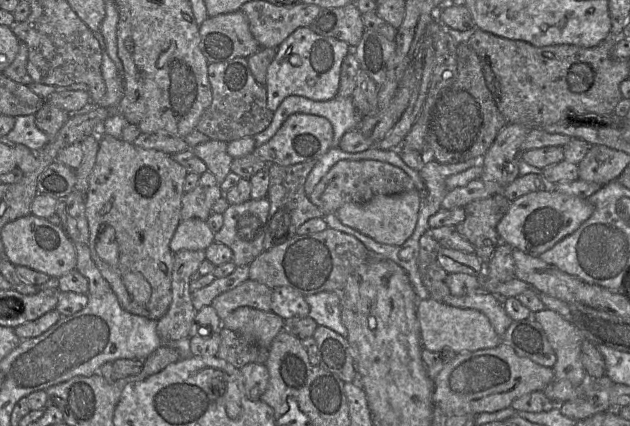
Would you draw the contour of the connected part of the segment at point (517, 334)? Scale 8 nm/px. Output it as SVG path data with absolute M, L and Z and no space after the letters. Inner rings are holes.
M532 317L513 321L502 337L502 341L514 351L533 362L553 368L557 357L542 326Z

